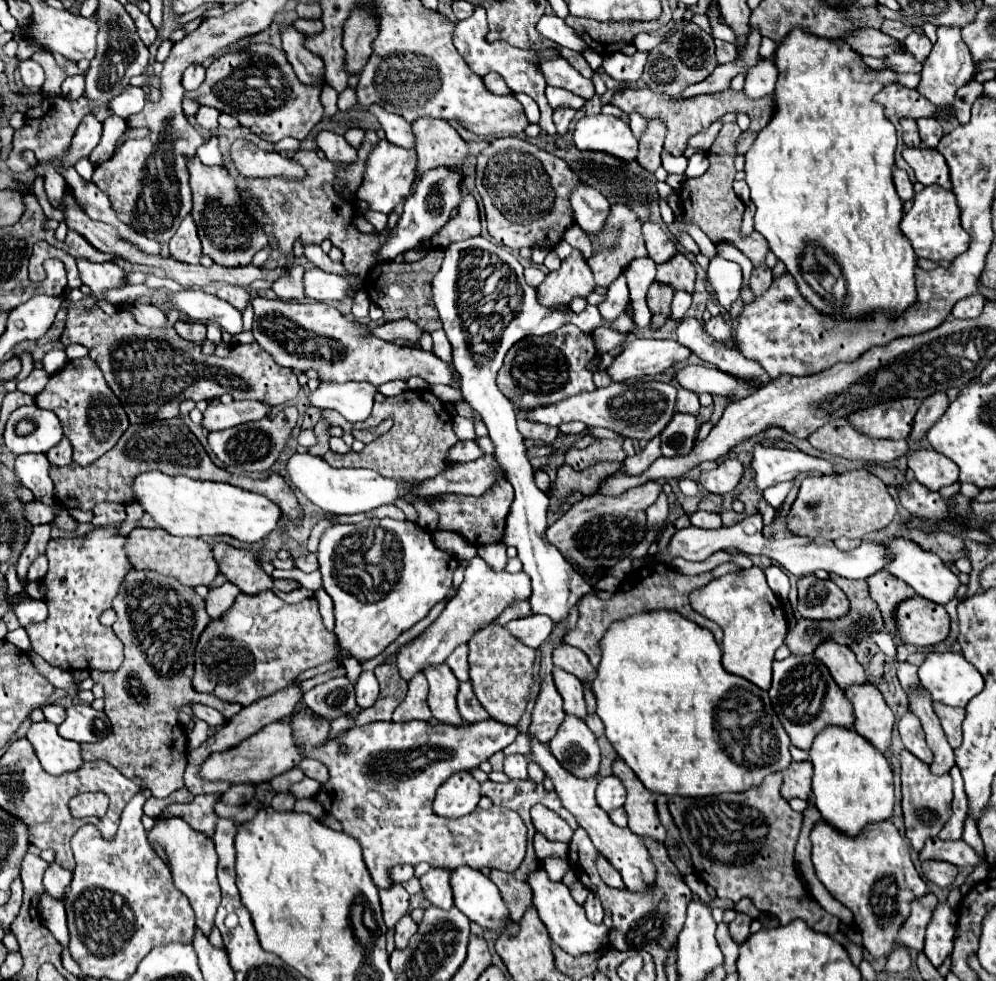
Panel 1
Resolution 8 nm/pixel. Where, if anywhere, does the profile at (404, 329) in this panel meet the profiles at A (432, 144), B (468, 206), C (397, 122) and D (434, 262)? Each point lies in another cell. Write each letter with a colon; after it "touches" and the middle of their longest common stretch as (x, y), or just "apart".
A: apart
B: apart
C: apart
D: touches (402, 318)

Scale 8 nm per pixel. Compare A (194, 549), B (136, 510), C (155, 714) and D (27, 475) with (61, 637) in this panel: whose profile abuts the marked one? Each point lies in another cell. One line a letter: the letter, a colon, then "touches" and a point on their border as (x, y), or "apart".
A: touches (127, 552)
B: touches (121, 531)
C: touches (122, 651)
D: apart

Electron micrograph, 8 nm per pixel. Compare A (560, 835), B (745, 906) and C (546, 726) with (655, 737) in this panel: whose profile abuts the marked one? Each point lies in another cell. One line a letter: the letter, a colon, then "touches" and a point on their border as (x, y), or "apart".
A: apart
B: apart
C: apart

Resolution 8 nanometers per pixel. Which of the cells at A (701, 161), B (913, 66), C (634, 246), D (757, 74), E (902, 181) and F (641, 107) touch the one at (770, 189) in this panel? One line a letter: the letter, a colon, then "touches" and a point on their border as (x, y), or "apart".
A: apart
B: touches (902, 73)
C: apart
D: touches (778, 75)
E: touches (895, 187)
F: touches (765, 125)

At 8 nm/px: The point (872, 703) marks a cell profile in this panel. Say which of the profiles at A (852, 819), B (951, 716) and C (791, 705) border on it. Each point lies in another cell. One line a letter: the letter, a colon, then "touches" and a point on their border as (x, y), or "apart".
A: touches (868, 740)
B: apart
C: touches (852, 707)

